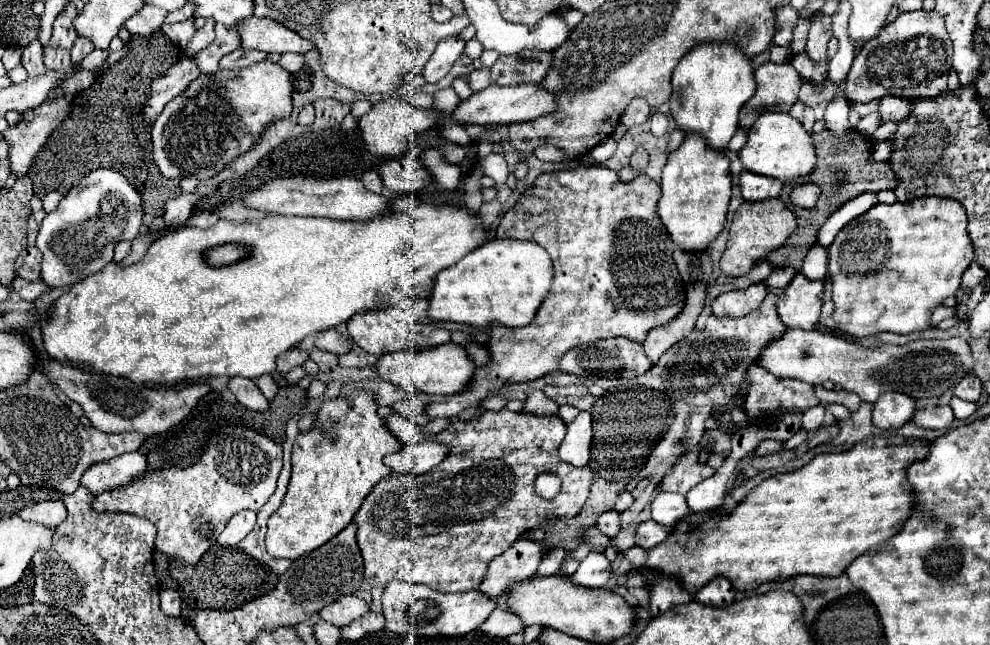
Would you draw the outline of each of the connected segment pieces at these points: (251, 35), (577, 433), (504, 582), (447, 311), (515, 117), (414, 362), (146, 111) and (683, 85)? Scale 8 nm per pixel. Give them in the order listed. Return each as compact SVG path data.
M254 18L244 20L244 24L236 26L240 36L240 46L248 50L262 50L266 54L286 54L296 52L304 54L312 50L312 42L300 38L296 32L278 24L270 18Z
M580 412L568 424L568 432L558 448L558 456L574 466L586 466L590 460L590 444L592 444L592 414Z
M524 536L518 538L504 554L496 556L496 560L488 564L488 572L476 590L484 592L484 596L488 598L500 596L514 582L522 582L534 576L542 556L544 548L540 544L530 542Z
M492 238L468 252L454 266L436 276L428 302L430 320L462 322L486 326L500 322L504 326L524 326L536 316L552 284L552 260L540 244L532 240Z
M490 84L488 88L474 92L470 98L462 100L454 110L452 118L460 124L514 124L534 120L538 116L554 112L554 94L548 94L540 84L518 84L518 86L496 86Z
M446 342L428 350L400 350L400 352L384 354L378 360L376 368L388 382L392 380L394 384L402 386L408 392L418 390L418 392L442 394L442 396L452 396L466 390L476 372L476 364L468 356L466 348L454 342Z
M188 58L188 60L180 60L178 64L174 64L164 76L158 76L156 80L152 80L148 104L144 104L144 108L142 108L144 124L150 126L156 120L156 116L164 110L164 106L174 96L184 92L184 88L188 88L188 84L192 80L196 80L196 76L200 76L200 70L198 70L196 62L192 58Z
M730 42L694 46L674 68L670 114L684 134L700 134L706 146L722 152L738 128L738 110L756 90L750 60Z

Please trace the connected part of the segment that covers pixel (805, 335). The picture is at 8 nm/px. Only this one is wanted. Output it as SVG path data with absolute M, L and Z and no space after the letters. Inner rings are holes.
M820 330L784 332L784 336L778 336L778 340L772 340L762 348L756 364L774 376L796 378L812 386L830 380L840 388L858 394L868 404L874 404L886 392L904 392L916 400L936 398L974 372L970 344L962 338L914 340L904 346L878 344L874 348L864 348L848 338Z

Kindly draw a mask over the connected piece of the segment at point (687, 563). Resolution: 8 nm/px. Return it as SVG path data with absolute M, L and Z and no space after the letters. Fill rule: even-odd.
M872 436L872 438L866 438L862 442L858 442L852 450L848 452L842 452L842 454L816 454L806 466L802 466L800 470L794 470L794 472L786 472L786 474L776 474L776 476L770 476L768 480L764 480L762 484L758 484L754 490L750 490L746 494L746 498L742 502L736 504L736 508L728 514L722 514L722 512L706 512L706 514L690 514L686 516L684 520L680 520L674 530L670 532L670 536L660 542L658 546L650 548L648 550L648 566L642 566L638 568L640 570L640 576L644 578L644 586L650 590L652 588L652 580L648 578L648 574L656 574L656 576L668 576L672 580L676 580L680 584L680 588L684 588L686 592L690 594L696 594L702 586L706 586L714 576L724 576L732 582L732 586L738 590L738 592L750 592L750 590L756 590L760 584L764 582L784 582L792 576L798 576L798 574L812 574L812 576L840 576L850 562L854 562L862 552L870 550L870 548L876 548L880 546L882 542L886 542L888 538L892 538L904 524L904 520L910 516L910 508L914 504L914 498L912 498L912 488L908 486L906 482L906 468L908 464L916 462L916 460L922 460L928 452L928 442L924 440L916 440L916 438L904 438L904 436Z

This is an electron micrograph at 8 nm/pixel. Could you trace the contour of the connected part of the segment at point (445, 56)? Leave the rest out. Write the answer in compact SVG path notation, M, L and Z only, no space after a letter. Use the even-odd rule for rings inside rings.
M460 36L440 40L440 44L436 46L428 64L424 66L424 78L430 84L436 84L440 78L444 78L450 72L452 64L458 60L462 50L464 50L464 40Z

